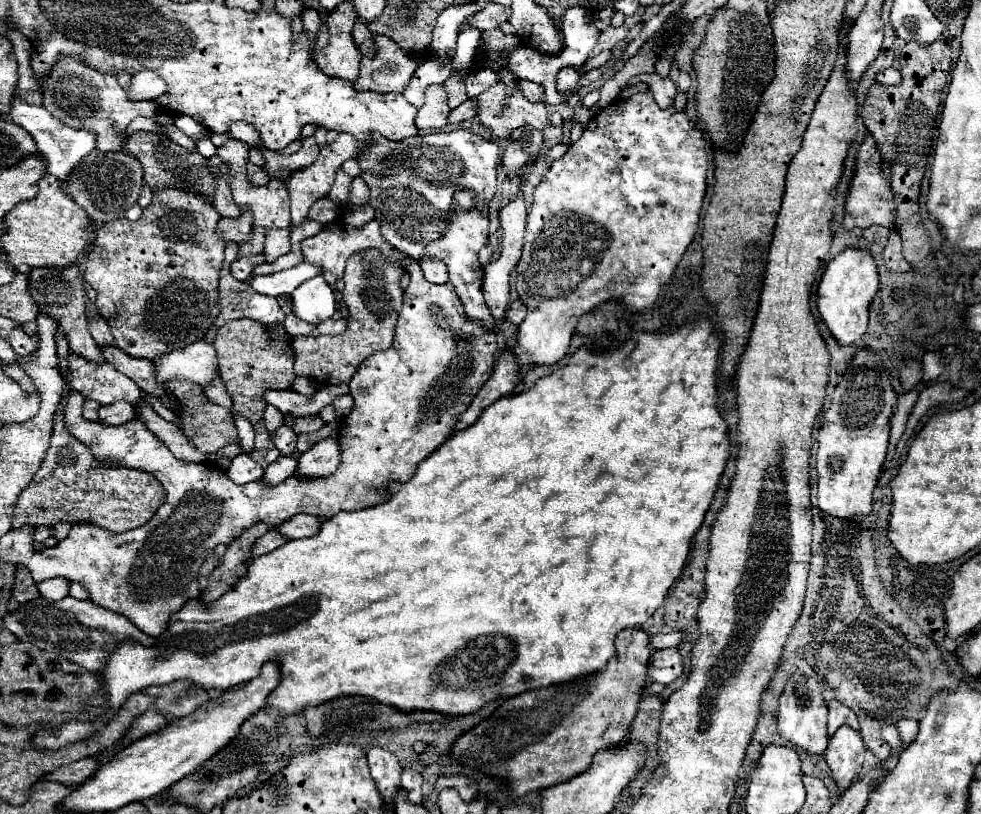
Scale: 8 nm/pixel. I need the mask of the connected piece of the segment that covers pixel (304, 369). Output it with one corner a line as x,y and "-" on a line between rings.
361,252
355,254
345,268
345,288
343,302
349,310
347,330
339,336
297,336
293,338
295,350
295,374
305,376
319,386
323,384
343,384
349,382
359,364
379,350
387,350
393,342
397,316
403,304
403,290
399,288
399,278
403,270
389,264
381,252

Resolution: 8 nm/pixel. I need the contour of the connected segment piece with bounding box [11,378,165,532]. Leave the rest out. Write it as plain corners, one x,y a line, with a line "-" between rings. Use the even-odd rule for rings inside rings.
67,378
63,380
65,390
59,402
59,410
55,412
55,426
49,450
41,468
33,476
33,482
27,486
27,490
21,492
21,500
17,500
15,504
11,520
13,530
27,524
39,528
55,526
57,522
69,522
71,526
87,522
111,532
127,532
131,528
147,524
161,506
161,498
165,498
163,486
143,470
107,466
99,462
99,458
95,458
91,450
83,446
83,442
67,434
67,428
63,426
63,402
67,402
67,394
71,394
71,384
67,382
-
31,504
35,504
35,508
39,510
39,518
31,514

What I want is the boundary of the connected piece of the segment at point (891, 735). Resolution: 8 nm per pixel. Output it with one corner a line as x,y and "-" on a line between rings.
891,724
883,728
883,740
885,740
887,744
891,744
893,748
897,748
897,746
903,744
903,742
901,742
901,736
899,736
899,732
897,732
897,728
891,726

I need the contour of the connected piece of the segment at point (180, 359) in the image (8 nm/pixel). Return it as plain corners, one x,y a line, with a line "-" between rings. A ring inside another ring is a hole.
197,340
195,344
183,350
163,354
153,364
155,364
155,378
161,384
171,378
185,378
199,386
207,386
219,374
215,348
205,340

